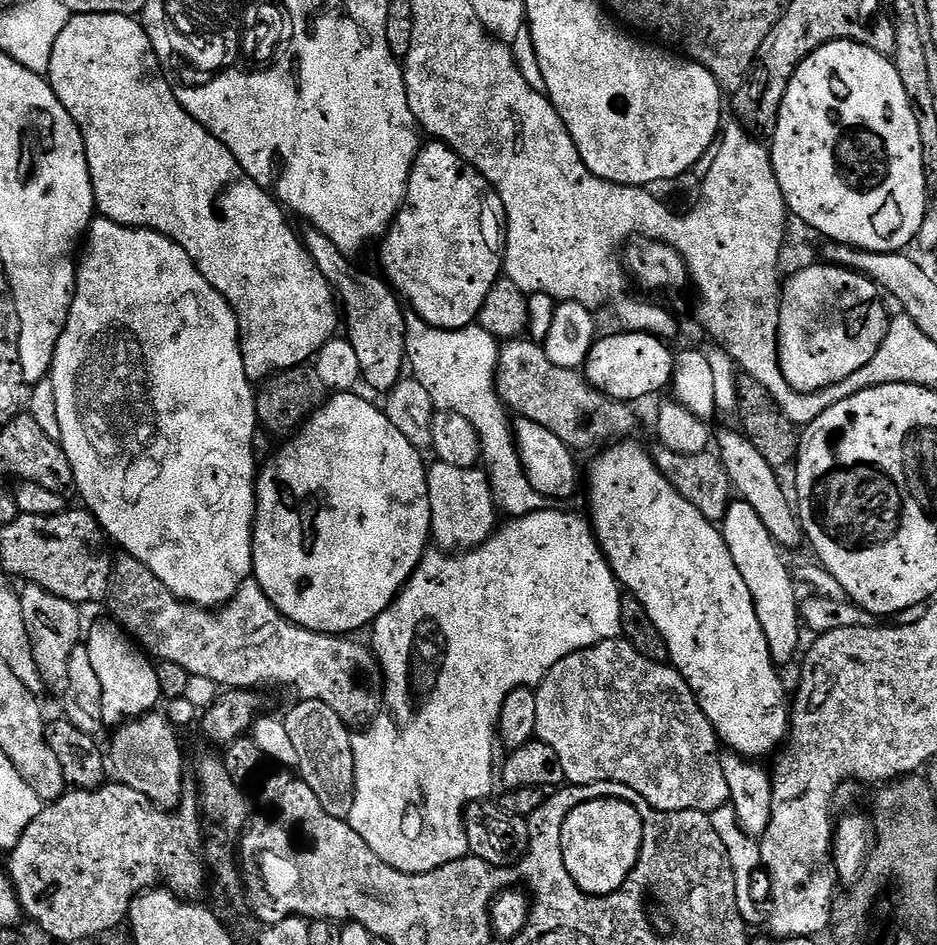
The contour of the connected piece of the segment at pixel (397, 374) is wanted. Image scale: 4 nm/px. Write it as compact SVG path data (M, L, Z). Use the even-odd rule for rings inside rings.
M311 226L305 227L305 229L305 232L302 232L304 246L318 266L318 270L322 270L332 291L336 293L339 307L342 309L343 327L344 324L348 327L346 339L350 342L350 346L354 346L354 354L358 354L358 366L363 383L365 385L368 383L374 391L380 392L379 394L391 392L392 387L402 379L406 372L404 355L404 317L406 312L401 301L379 275L376 275L377 277L367 276L364 272L356 272L355 266L348 261L351 259L342 250L338 250L338 246L334 246L334 242L330 242L330 238L326 238L326 234L322 234Z

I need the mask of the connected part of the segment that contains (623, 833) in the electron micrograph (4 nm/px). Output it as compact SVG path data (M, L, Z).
M614 798L582 803L568 814L561 828L561 850L570 878L581 891L610 896L621 891L640 856L644 823L635 803Z

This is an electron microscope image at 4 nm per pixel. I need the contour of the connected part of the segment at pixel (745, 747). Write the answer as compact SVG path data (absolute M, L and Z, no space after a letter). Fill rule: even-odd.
M621 439L591 457L588 508L592 511L590 523L596 541L621 589L638 598L646 614L650 614L650 622L658 626L658 634L662 634L668 647L671 667L682 674L690 690L696 693L698 706L702 706L702 714L714 726L721 745L729 753L745 758L771 757L788 738L784 684L776 673L777 665L772 662L750 590L746 590L746 582L742 582L742 574L738 574L734 558L730 558L723 531L666 482L653 453L634 441Z

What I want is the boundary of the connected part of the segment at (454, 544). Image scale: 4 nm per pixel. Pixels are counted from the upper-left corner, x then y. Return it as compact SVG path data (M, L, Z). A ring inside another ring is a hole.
M439 462L433 465L428 468L428 497L432 519L430 536L435 547L452 554L484 544L498 527L498 505L492 497L488 473L479 467L463 468Z

